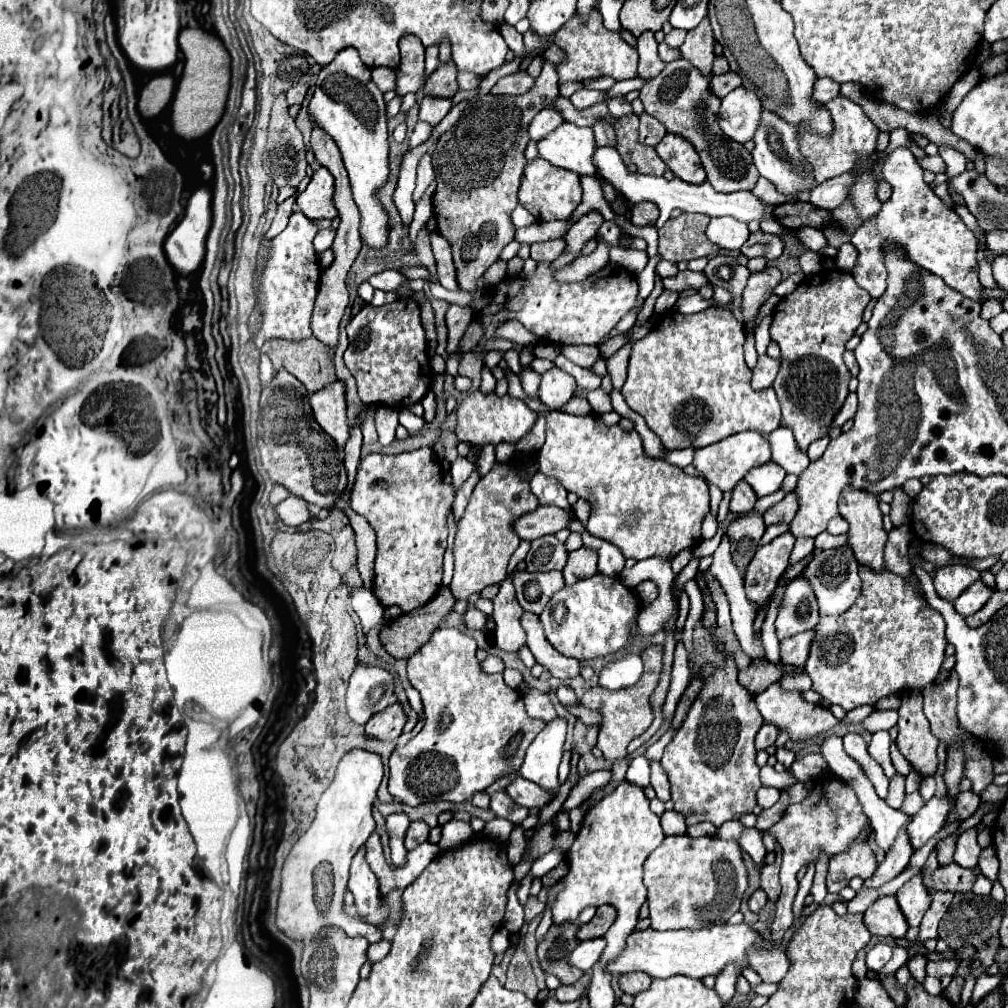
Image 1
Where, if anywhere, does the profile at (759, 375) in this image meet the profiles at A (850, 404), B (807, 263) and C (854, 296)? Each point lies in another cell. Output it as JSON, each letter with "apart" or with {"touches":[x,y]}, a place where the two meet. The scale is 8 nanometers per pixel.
{"A":"apart","B":"apart","C":{"touches":[777,373]}}

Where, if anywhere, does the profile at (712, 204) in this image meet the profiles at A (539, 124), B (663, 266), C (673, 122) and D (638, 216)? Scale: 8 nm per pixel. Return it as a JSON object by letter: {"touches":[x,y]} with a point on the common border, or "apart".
{"A":"apart","B":"apart","C":{"touches":[725,192]},"D":{"touches":[651,203]}}

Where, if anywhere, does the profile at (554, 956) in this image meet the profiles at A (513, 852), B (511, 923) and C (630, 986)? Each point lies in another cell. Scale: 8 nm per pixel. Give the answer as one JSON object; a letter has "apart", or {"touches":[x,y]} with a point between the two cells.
{"A":"apart","B":"apart","C":"apart"}

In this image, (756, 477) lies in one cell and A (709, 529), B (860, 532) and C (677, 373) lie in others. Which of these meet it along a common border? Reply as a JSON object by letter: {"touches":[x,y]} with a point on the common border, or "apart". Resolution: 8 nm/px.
{"A":"apart","B":"apart","C":"apart"}

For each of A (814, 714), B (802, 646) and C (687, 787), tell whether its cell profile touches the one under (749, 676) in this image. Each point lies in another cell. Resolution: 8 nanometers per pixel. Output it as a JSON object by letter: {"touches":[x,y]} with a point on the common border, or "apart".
{"A":{"touches":[766,688]},"B":{"touches":[792,666]},"C":{"touches":[742,685]}}

